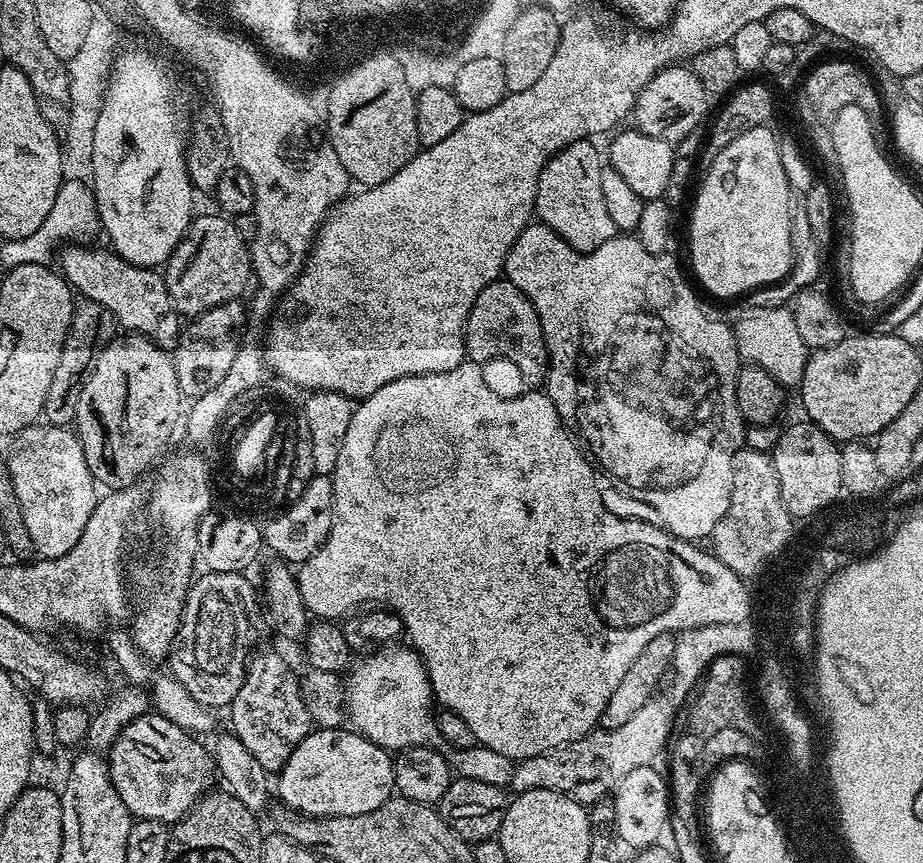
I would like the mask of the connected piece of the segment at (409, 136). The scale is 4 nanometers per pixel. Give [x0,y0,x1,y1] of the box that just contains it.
[332,56,421,188]

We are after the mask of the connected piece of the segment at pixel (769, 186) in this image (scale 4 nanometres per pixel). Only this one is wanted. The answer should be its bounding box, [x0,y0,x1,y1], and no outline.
[688,126,793,296]

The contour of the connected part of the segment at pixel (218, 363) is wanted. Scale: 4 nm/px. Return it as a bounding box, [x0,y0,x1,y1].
[171,299,250,398]

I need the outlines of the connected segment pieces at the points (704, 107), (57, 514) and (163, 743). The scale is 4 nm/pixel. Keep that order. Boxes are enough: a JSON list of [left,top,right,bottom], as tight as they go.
[[630,66,710,142],[7,422,98,560],[106,710,214,825]]

